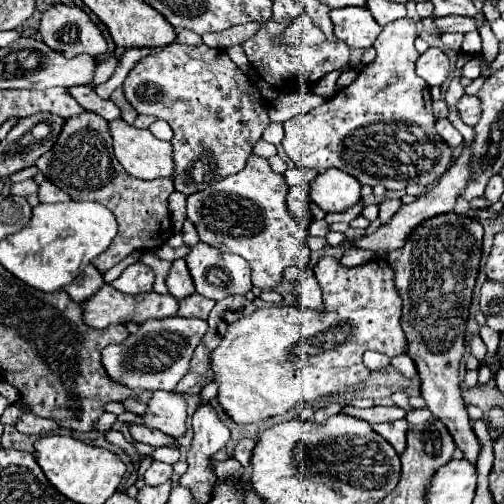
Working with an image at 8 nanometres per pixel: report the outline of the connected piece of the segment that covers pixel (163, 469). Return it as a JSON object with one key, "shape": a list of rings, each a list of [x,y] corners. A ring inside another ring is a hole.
{"shape":[[[152,462],[148,468],[144,468],[142,476],[144,476],[144,482],[148,486],[160,486],[164,482],[170,482],[170,476],[172,476],[172,466],[170,464],[164,464],[164,462]]]}

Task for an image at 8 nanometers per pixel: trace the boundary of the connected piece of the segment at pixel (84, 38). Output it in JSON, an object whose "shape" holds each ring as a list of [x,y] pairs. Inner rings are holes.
{"shape":[[[56,4],[44,12],[40,20],[40,34],[44,44],[64,56],[106,52],[106,40],[96,22],[78,6]]]}

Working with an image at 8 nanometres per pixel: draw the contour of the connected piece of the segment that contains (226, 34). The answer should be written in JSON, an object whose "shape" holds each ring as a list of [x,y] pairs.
{"shape":[[[248,22],[248,24],[242,24],[242,26],[232,26],[228,30],[224,30],[224,32],[204,34],[202,40],[208,46],[226,50],[226,48],[236,46],[236,44],[244,44],[246,40],[254,38],[258,30],[260,30],[260,22]]]}

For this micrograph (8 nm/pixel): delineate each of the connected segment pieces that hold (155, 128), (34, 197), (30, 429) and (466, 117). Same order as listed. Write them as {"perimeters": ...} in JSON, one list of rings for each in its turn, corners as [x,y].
{"perimeters":[[[[156,120],[152,126],[150,126],[150,132],[160,138],[160,140],[172,140],[172,130],[170,126],[164,122],[164,120]]],[[[26,180],[26,182],[20,182],[20,184],[12,184],[10,186],[10,192],[16,194],[16,196],[22,196],[30,202],[30,206],[38,206],[40,200],[38,200],[38,184],[34,180]]],[[[22,416],[22,420],[16,424],[16,430],[18,432],[24,432],[24,434],[36,434],[36,436],[42,436],[42,434],[54,434],[60,426],[48,418],[40,418],[40,416]]],[[[462,96],[462,100],[458,102],[458,112],[460,112],[462,122],[466,122],[468,126],[474,128],[478,124],[480,112],[482,112],[480,100],[476,96]]]]}

